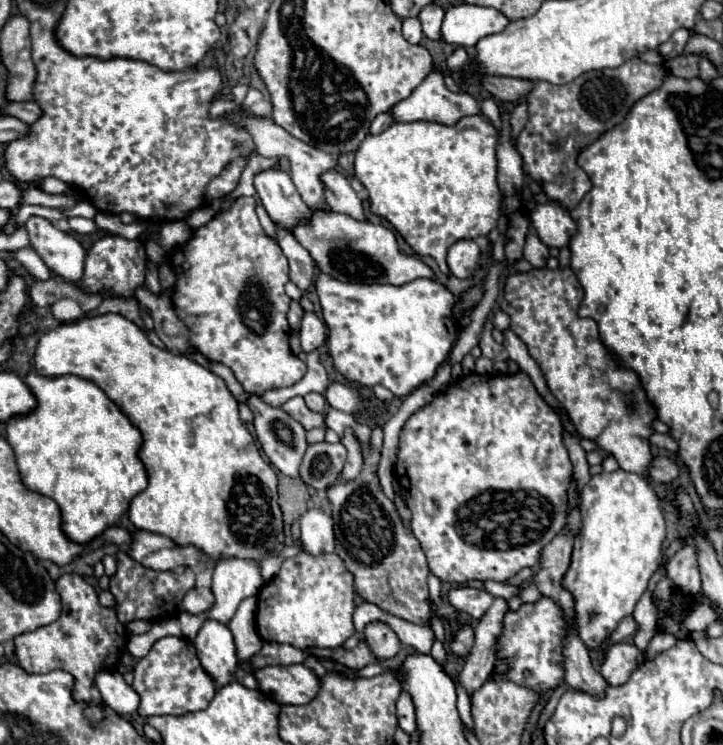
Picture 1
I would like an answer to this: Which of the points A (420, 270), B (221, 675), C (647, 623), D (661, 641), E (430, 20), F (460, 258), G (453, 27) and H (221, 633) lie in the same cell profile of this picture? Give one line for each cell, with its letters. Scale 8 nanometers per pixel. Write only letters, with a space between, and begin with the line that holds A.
A
B H
C
D
E
F
G

